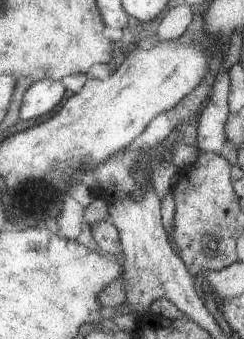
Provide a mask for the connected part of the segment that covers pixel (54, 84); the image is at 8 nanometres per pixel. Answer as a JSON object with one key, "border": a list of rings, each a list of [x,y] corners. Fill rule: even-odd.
{"border":[[[38,80],[24,92],[18,119],[28,121],[48,114],[61,100],[64,86],[60,81]]]}

